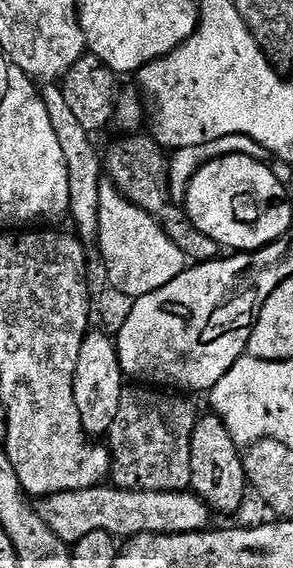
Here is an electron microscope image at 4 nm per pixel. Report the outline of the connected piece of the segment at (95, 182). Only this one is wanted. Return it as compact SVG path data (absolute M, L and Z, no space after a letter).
M47 83L40 90L40 97L45 103L49 121L56 132L57 141L64 152L66 170L69 171L70 207L68 216L73 219L79 239L85 243L94 242L98 238L100 225L100 187L103 184L103 161L92 143L94 141L87 129L81 126L69 103L65 100L62 86Z

